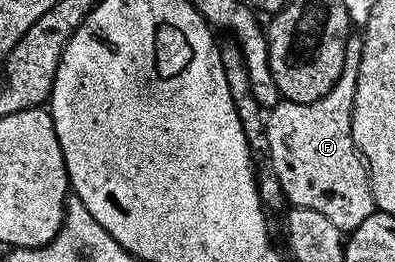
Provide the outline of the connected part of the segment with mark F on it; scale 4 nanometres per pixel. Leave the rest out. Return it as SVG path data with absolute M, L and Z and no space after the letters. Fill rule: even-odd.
M351 36L346 41L346 63L342 75L332 92L312 104L279 100L276 105L269 107L267 114L270 115L266 118L266 146L270 149L270 166L274 169L274 178L282 189L281 197L291 207L310 208L312 211L323 213L344 234L359 227L376 210L370 191L370 171L366 169L365 161L352 140L352 108L361 55L361 37Z

